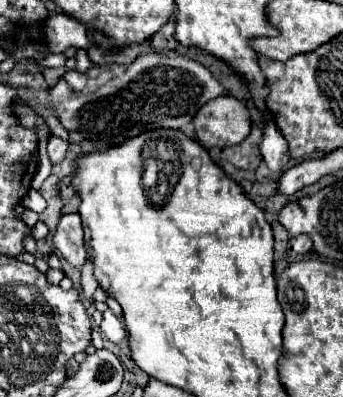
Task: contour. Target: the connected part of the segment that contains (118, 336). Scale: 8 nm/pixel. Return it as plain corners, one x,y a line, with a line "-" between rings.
110,311
104,313
104,319
102,319
100,323
100,329
102,329
102,333
104,333
112,343
116,343
116,345
122,345
122,343
128,341
128,335
126,335
126,329
124,329
122,321
116,319

